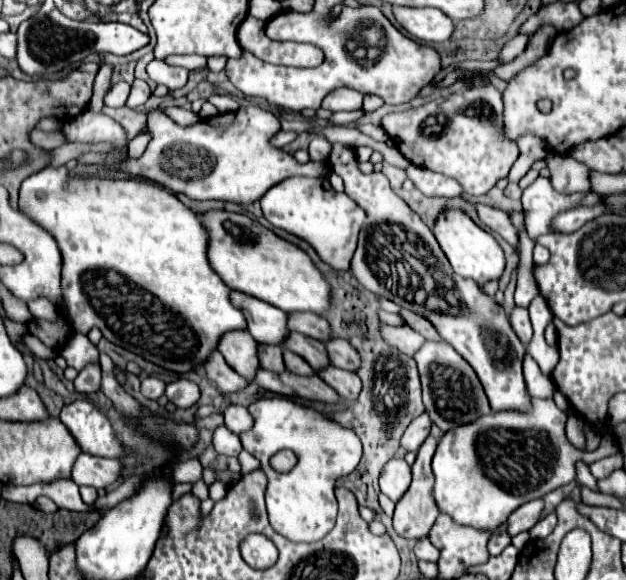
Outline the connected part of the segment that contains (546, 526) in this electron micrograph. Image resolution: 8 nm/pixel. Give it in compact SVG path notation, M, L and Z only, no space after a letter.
M550 513L550 515L546 515L544 519L540 519L538 523L536 523L536 527L529 531L531 539L544 539L544 537L548 537L552 531L554 531L554 527L556 527L556 513Z

